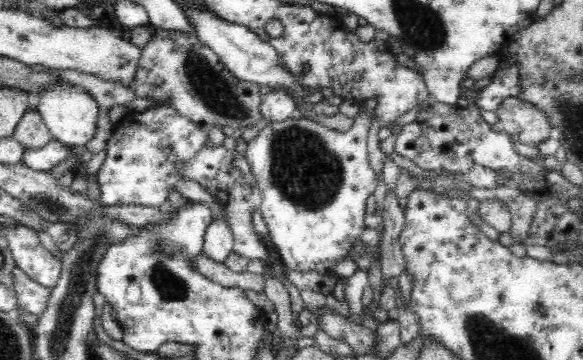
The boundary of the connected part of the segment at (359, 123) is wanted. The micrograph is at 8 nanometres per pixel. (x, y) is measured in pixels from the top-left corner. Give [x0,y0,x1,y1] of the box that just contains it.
[245,99,377,277]

